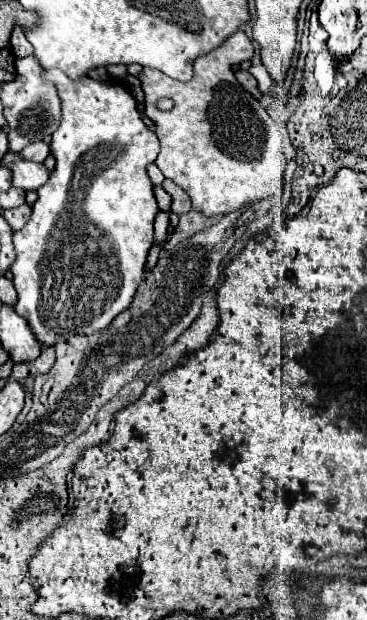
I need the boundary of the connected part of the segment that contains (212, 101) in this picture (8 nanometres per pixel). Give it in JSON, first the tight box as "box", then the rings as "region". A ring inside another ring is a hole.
{"box":[139,31,287,217],"region":[[[237,31],[221,47],[197,57],[193,65],[195,77],[187,83],[175,81],[157,69],[143,69],[139,75],[139,81],[145,93],[145,103],[147,103],[145,115],[153,121],[155,133],[161,139],[161,153],[155,165],[161,169],[161,173],[167,179],[171,179],[191,197],[193,209],[205,217],[225,215],[225,213],[241,209],[243,205],[281,195],[285,187],[287,161],[281,151],[287,141],[285,121],[277,123],[265,111],[261,101],[257,101],[239,85],[239,81],[235,79],[235,73],[231,71],[231,65],[240,64],[243,59],[253,59],[253,43],[245,35],[245,31]],[[161,97],[173,99],[175,107],[167,113],[159,111],[155,103]]]}

